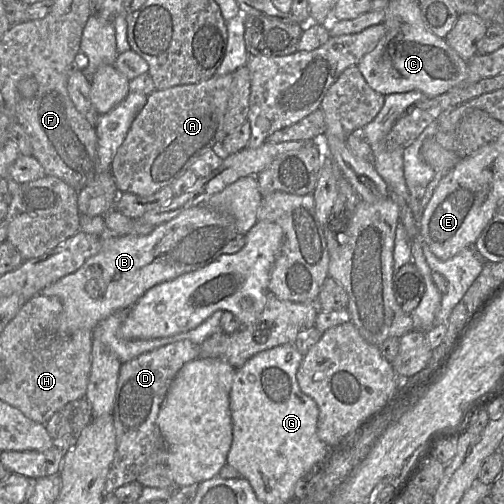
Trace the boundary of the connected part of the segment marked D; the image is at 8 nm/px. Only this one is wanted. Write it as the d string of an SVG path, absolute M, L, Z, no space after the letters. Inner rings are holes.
M181 340L121 364L112 413L117 447L104 487L106 494L137 480L146 468L165 465L166 446L157 425L158 412L178 371L184 364L198 358L199 346Z

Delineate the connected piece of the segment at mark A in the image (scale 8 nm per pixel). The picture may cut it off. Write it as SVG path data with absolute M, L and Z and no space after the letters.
M233 74L217 76L187 85L178 85L164 90L155 90L134 119L122 145L111 164L111 173L121 192L150 196L161 188L171 185L182 176L194 161L206 151L218 148L224 138L224 117L230 98Z

